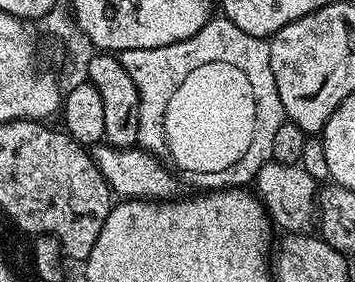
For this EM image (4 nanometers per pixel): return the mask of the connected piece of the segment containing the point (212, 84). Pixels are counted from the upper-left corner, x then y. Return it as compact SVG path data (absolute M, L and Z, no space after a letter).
M212 17L185 41L157 49L129 49L118 52L118 57L139 90L138 146L170 161L180 172L219 175L250 153L262 131L270 136L285 122L277 81L273 81L273 69L269 65L268 40L241 33L226 17Z

